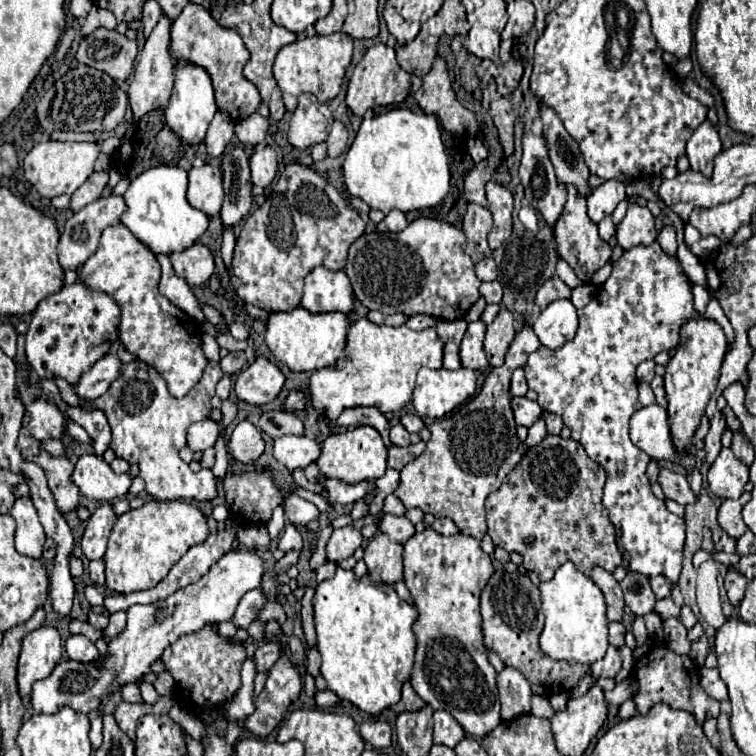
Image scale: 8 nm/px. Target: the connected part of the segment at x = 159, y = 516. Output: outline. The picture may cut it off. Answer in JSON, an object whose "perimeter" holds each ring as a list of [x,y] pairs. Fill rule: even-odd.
{"perimeter":[[[150,499],[140,509],[120,515],[108,537],[104,553],[106,587],[116,593],[132,593],[156,587],[170,571],[170,567],[192,547],[204,543],[210,535],[202,511],[186,499],[158,501]]]}

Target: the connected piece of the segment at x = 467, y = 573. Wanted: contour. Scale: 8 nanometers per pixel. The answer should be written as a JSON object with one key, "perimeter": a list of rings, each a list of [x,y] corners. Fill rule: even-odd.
{"perimeter":[[[426,529],[424,533],[416,533],[404,545],[404,583],[410,589],[418,609],[418,621],[414,623],[418,647],[410,683],[432,709],[452,713],[452,717],[462,725],[462,729],[472,737],[488,735],[488,731],[496,729],[502,721],[500,699],[496,689],[496,671],[486,659],[486,647],[482,643],[480,631],[480,593],[492,573],[492,561],[480,549],[480,541],[462,533],[444,537],[434,533],[432,529]]]}

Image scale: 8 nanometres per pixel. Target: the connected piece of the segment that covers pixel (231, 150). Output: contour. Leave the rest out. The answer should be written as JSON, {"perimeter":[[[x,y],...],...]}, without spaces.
{"perimeter":[[[230,145],[222,155],[224,169],[224,205],[220,219],[224,229],[240,223],[252,205],[252,181],[248,169],[248,157],[242,147]]]}

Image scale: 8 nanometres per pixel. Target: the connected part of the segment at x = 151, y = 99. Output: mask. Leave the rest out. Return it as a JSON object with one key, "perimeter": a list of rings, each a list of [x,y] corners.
{"perimeter":[[[162,17],[158,21],[158,25],[154,27],[152,35],[148,37],[148,41],[144,43],[144,49],[142,49],[142,55],[136,63],[136,69],[134,69],[134,79],[130,83],[130,89],[128,89],[128,101],[130,101],[130,107],[132,107],[132,123],[138,123],[146,113],[150,111],[156,111],[156,109],[166,109],[168,107],[168,99],[172,95],[172,83],[174,83],[174,75],[172,75],[172,67],[174,67],[174,61],[170,57],[170,51],[168,51],[168,43],[170,43],[170,21],[168,17]]]}

